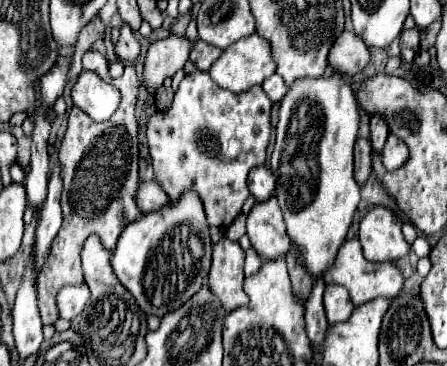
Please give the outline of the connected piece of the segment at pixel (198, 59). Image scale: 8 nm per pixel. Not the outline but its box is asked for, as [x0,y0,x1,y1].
[190,39,222,71]

